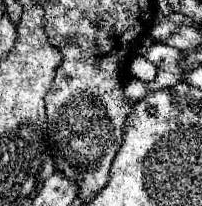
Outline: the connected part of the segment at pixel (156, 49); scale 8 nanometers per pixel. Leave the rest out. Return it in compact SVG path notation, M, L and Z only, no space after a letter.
M154 44L150 46L150 50L144 54L144 58L152 64L156 64L158 68L164 68L164 88L166 86L176 86L178 80L182 78L184 70L178 70L178 60L182 58L182 52L172 48L172 46L162 46L162 44Z

